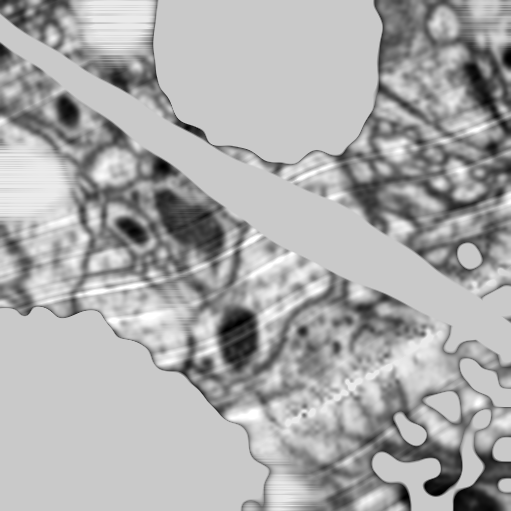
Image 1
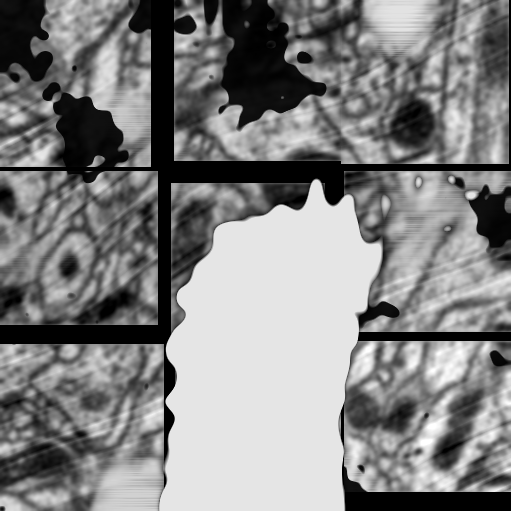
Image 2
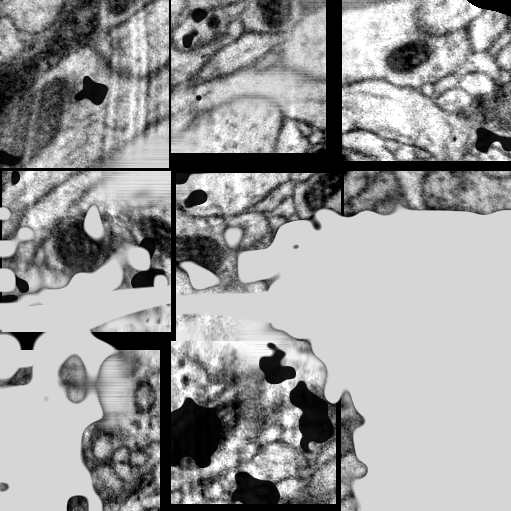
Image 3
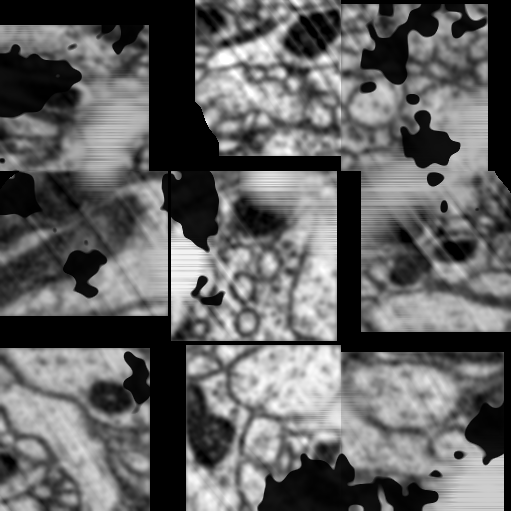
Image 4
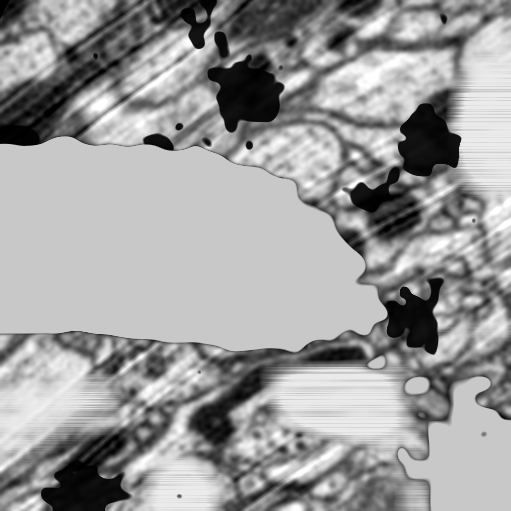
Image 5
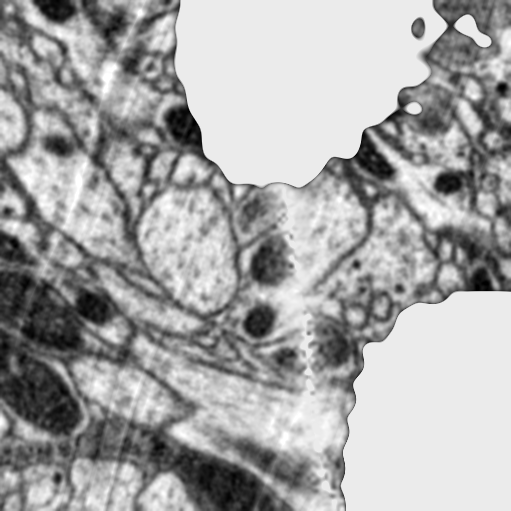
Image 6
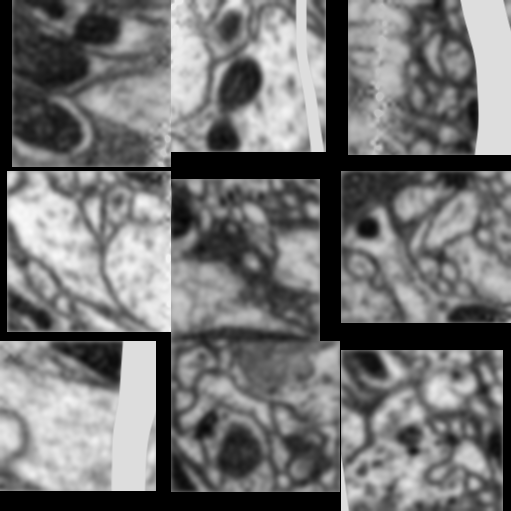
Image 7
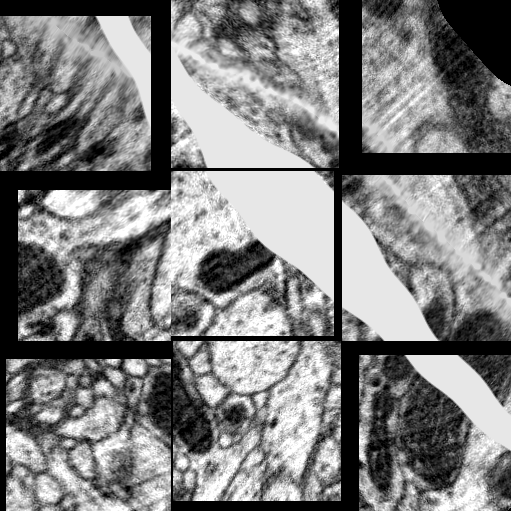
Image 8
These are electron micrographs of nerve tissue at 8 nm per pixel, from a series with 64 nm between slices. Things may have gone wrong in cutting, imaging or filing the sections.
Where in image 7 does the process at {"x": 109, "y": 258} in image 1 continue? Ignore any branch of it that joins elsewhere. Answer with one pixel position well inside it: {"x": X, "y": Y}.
{"x": 145, "y": 206}

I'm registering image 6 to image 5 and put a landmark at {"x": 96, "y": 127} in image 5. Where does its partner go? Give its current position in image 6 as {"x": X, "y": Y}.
{"x": 199, "y": 423}

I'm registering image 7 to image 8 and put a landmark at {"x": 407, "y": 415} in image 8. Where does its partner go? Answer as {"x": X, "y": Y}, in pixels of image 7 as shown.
{"x": 42, "y": 30}

